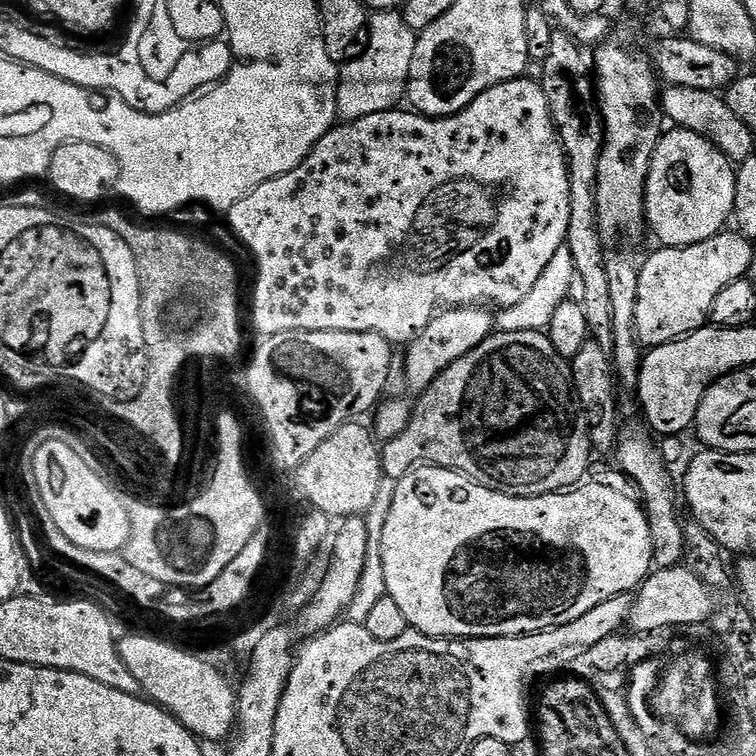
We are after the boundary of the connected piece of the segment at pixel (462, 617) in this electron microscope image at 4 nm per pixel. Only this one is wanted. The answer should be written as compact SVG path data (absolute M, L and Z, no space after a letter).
M417 466L397 480L394 502L382 531L382 567L385 570L385 590L394 603L406 614L409 629L423 636L441 638L483 638L486 636L525 636L528 632L541 632L574 618L582 618L586 610L594 610L598 602L606 598L632 594L648 579L653 571L652 547L650 546L650 526L644 517L644 509L635 499L631 500L624 492L611 488L608 484L581 483L571 490L551 492L545 496L511 496L490 490L477 480L463 476L452 468Z

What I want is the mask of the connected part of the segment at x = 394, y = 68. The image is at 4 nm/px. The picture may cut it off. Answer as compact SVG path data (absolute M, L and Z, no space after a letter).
M403 11L372 12L366 29L366 48L362 55L349 59L342 67L339 89L336 92L336 115L343 122L368 117L378 112L391 112L397 107L399 100L405 99L410 78L410 62L414 62L414 46L418 33L406 26Z

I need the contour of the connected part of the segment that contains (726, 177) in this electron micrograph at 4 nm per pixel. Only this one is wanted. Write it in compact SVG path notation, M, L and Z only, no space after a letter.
M673 127L672 132L665 131L652 155L652 165L648 171L648 181L644 191L644 215L647 227L652 227L654 235L665 248L685 248L706 238L717 236L725 231L724 224L733 219L735 210L735 190L737 169L706 138L694 134L685 128Z

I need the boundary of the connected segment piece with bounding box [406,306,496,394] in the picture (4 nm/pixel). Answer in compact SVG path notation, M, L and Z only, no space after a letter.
M448 306L437 311L435 318L407 345L407 391L412 394L424 392L451 364L458 362L458 358L466 358L470 350L474 350L486 337L493 335L495 328L495 315L484 306Z

